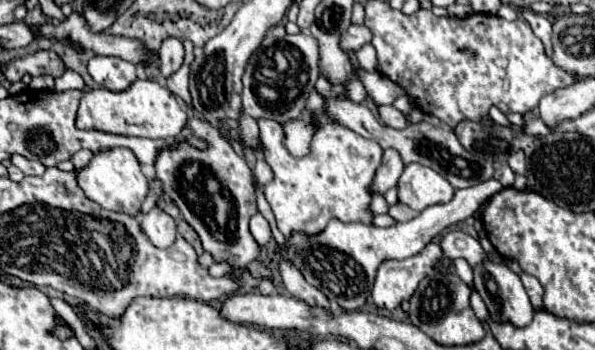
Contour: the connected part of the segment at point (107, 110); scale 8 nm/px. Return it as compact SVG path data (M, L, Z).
M135 81L127 91L113 93L109 89L93 89L83 93L75 125L77 129L97 129L115 135L133 135L147 139L173 139L187 123L187 111L177 103L177 97L155 81Z

